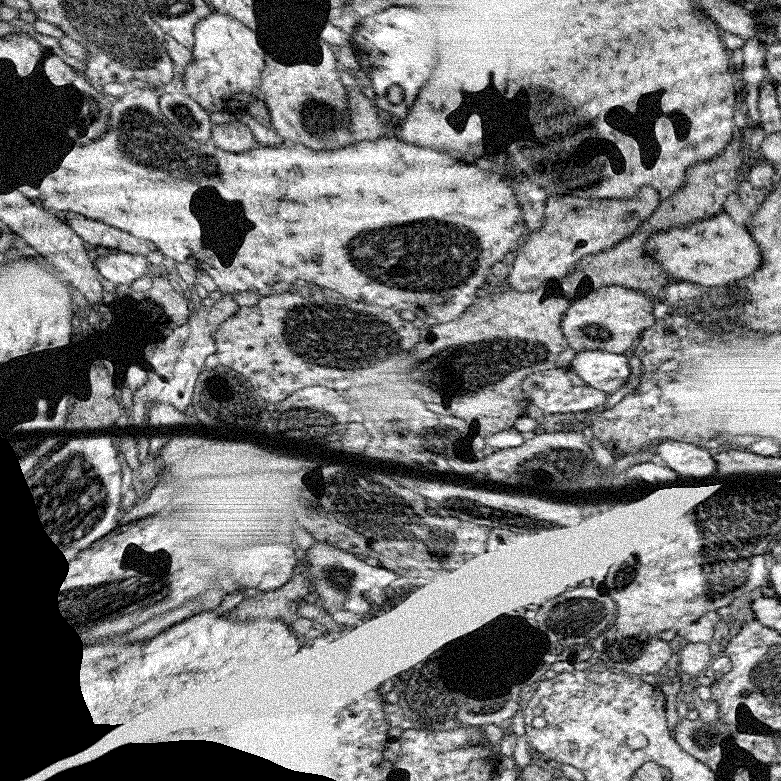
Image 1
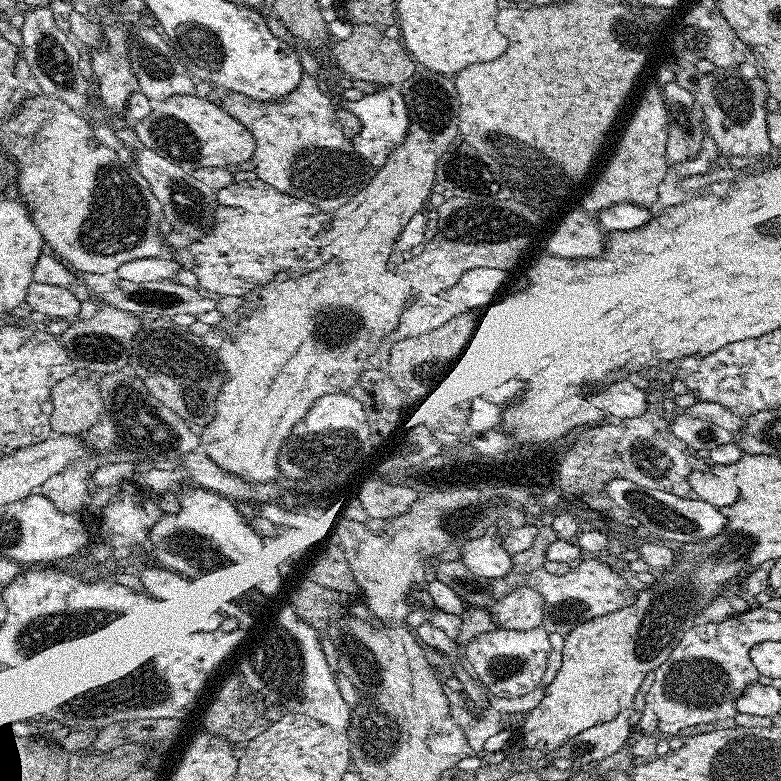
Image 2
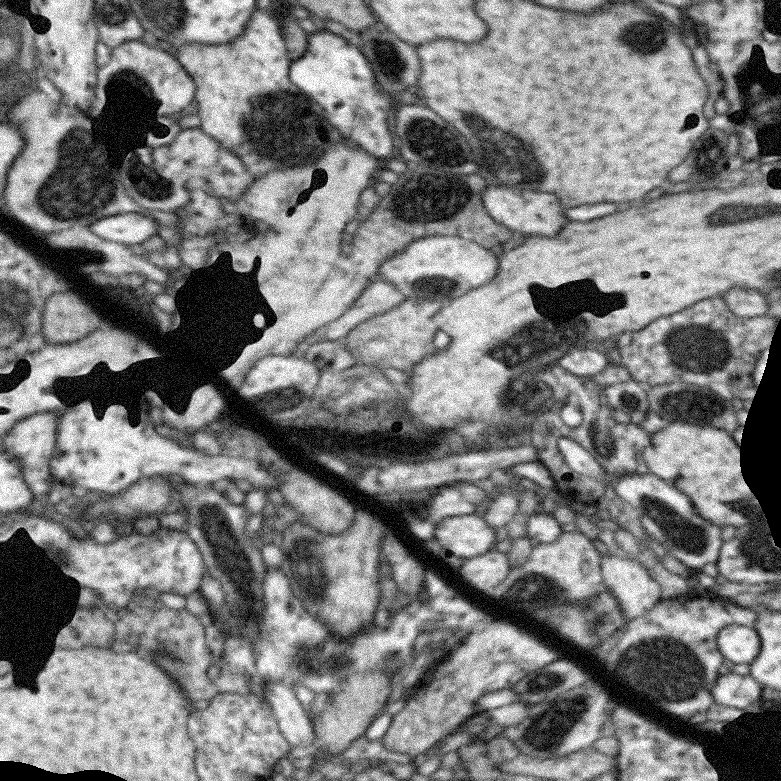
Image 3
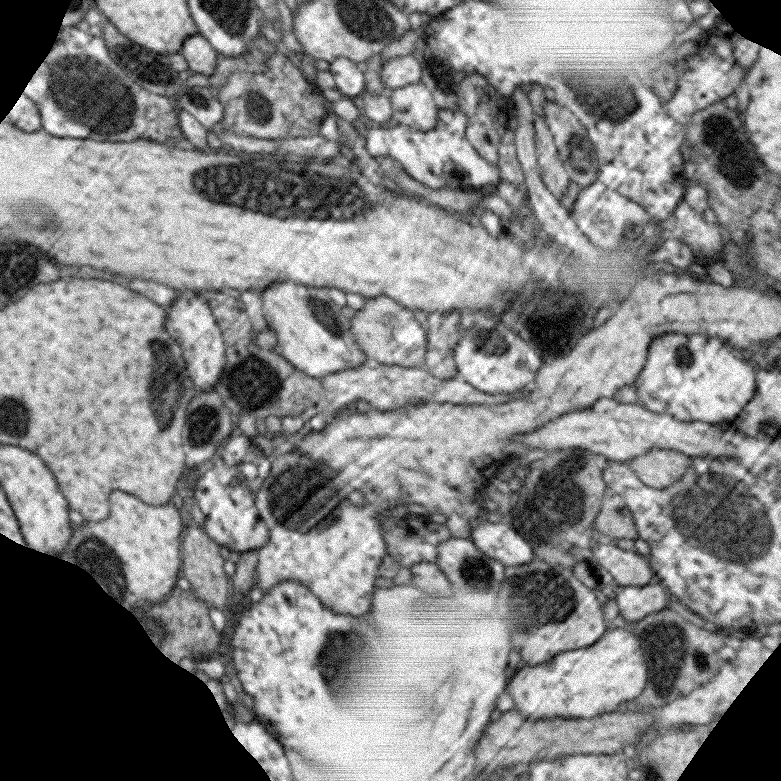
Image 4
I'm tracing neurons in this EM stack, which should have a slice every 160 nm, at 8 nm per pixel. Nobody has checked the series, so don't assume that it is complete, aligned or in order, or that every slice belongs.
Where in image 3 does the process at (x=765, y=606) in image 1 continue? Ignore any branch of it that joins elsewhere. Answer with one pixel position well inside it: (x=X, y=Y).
(x=731, y=691)

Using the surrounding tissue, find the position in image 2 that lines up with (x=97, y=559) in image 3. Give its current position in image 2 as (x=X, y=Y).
(x=162, y=674)

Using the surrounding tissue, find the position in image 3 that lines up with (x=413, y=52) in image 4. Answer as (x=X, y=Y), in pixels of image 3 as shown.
(x=494, y=589)

